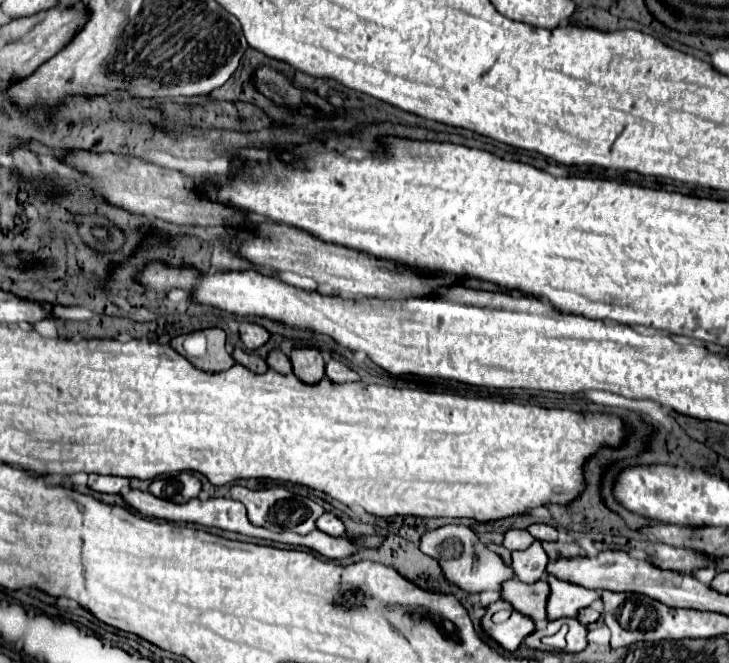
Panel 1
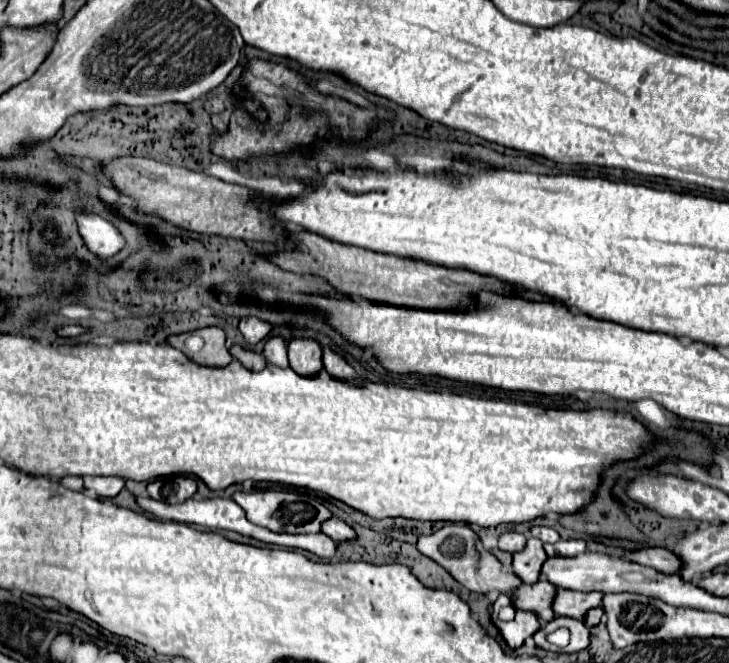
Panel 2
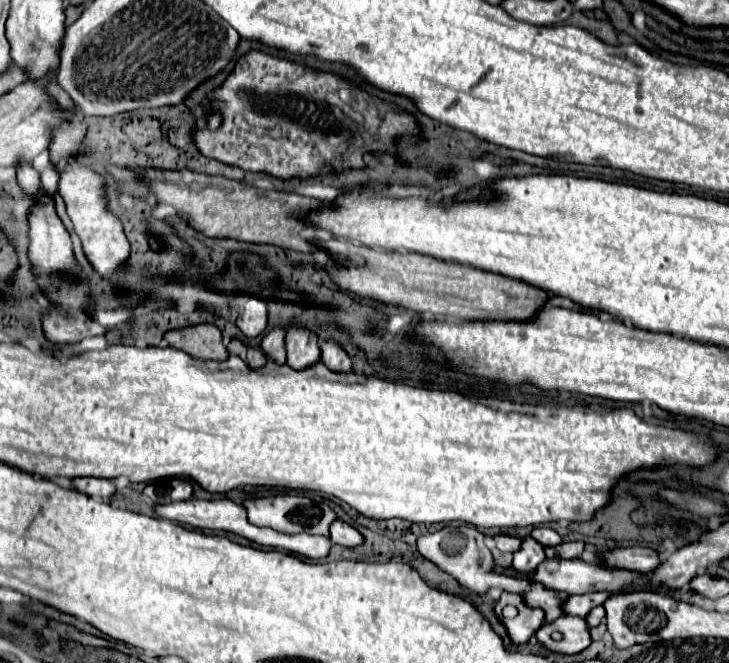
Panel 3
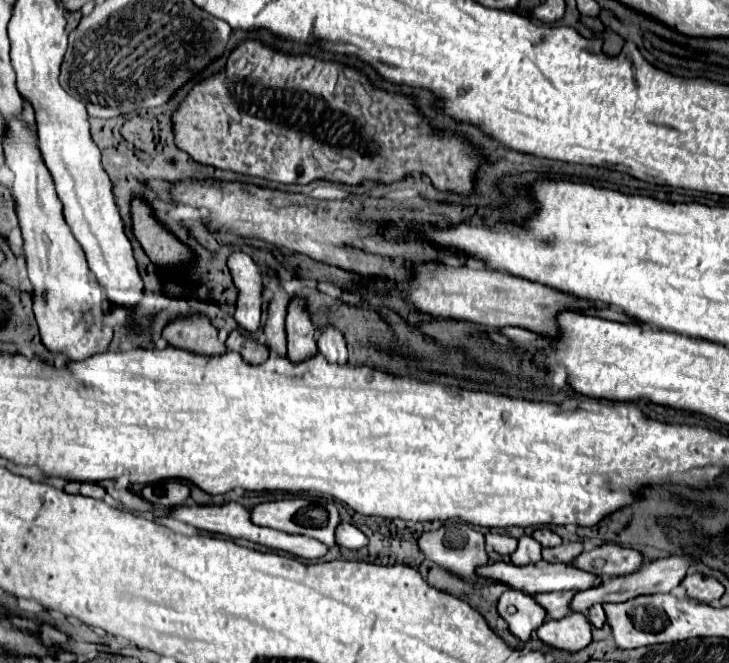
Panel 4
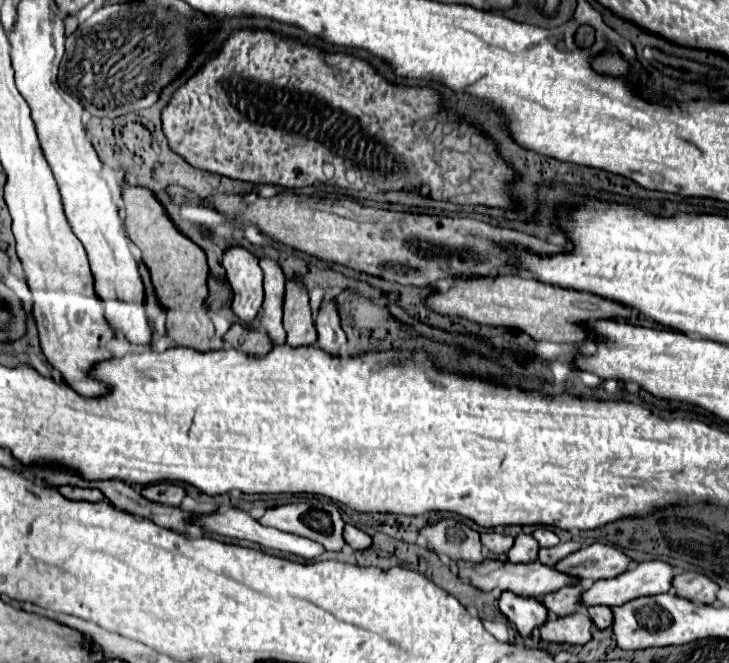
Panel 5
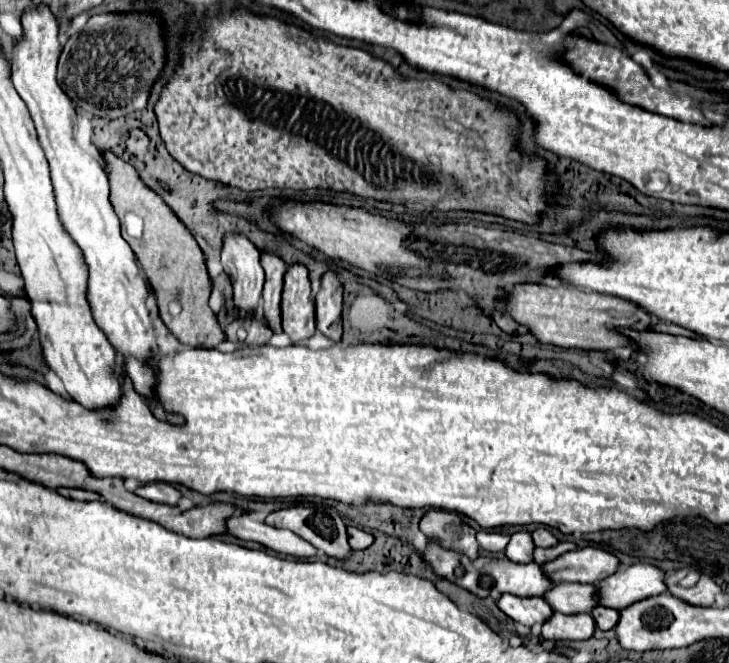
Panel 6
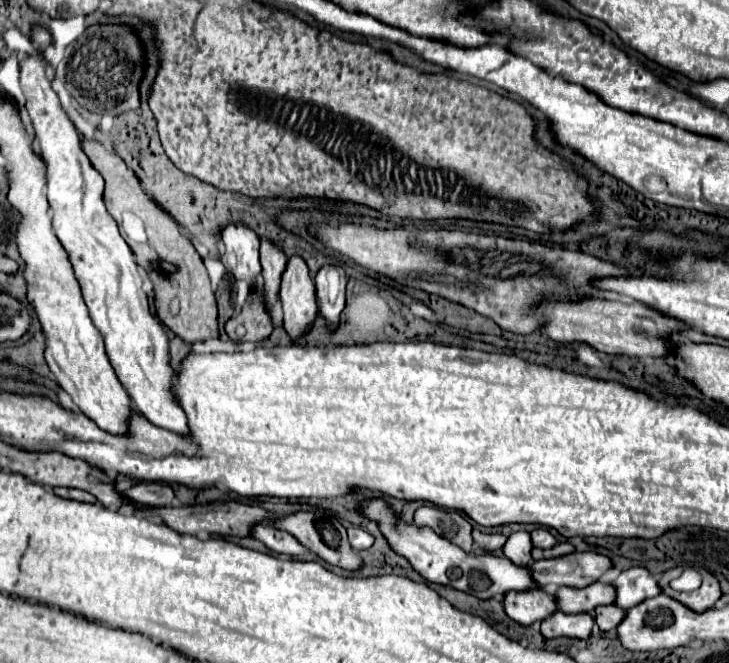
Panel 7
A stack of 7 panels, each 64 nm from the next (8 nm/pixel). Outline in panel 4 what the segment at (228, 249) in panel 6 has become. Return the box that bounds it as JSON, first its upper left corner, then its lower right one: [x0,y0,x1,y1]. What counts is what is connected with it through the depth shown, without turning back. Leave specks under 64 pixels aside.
[228,252,262,332]

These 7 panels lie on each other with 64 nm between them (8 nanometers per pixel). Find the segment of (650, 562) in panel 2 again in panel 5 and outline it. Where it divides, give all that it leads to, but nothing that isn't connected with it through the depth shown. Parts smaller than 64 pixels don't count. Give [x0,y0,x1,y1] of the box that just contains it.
[556,542,634,580]

